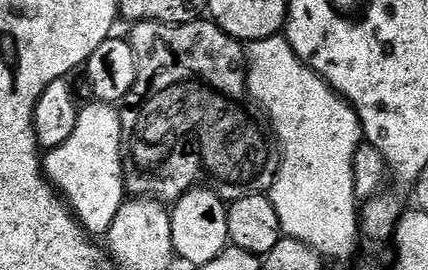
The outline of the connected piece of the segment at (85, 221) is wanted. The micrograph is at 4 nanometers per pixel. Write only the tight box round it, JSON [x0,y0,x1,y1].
[42,100,126,236]

